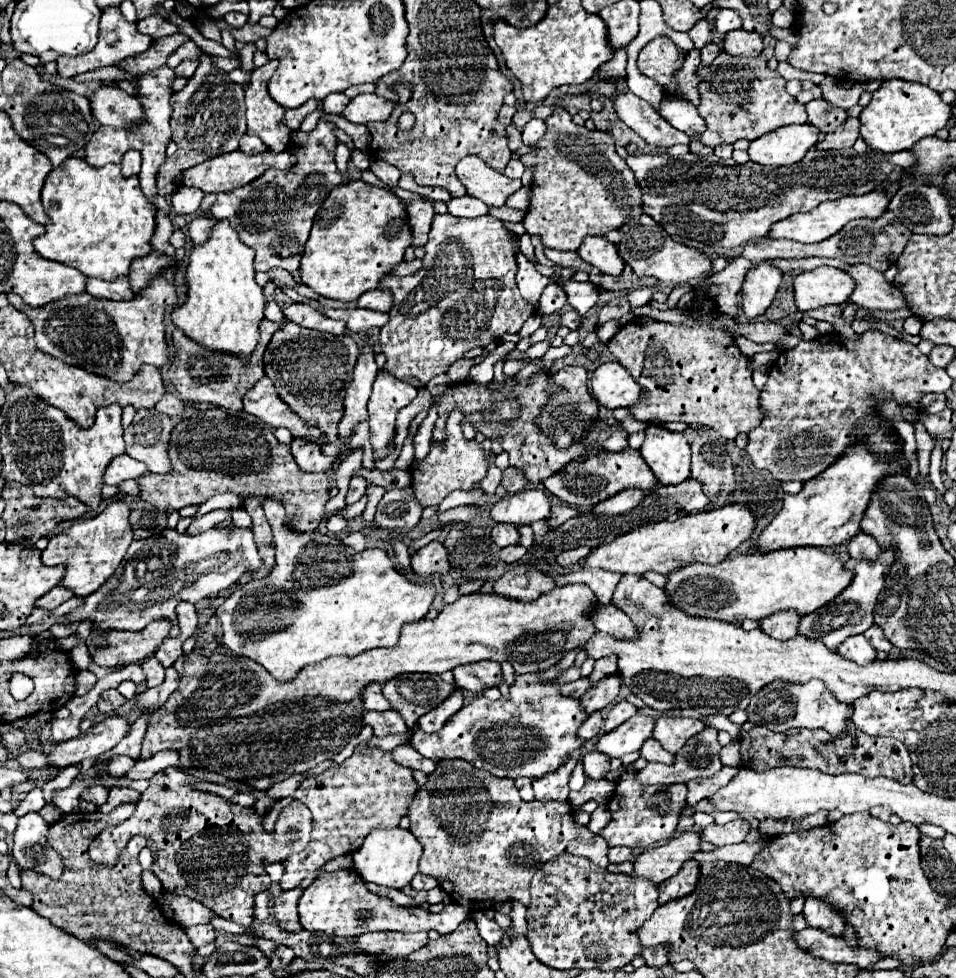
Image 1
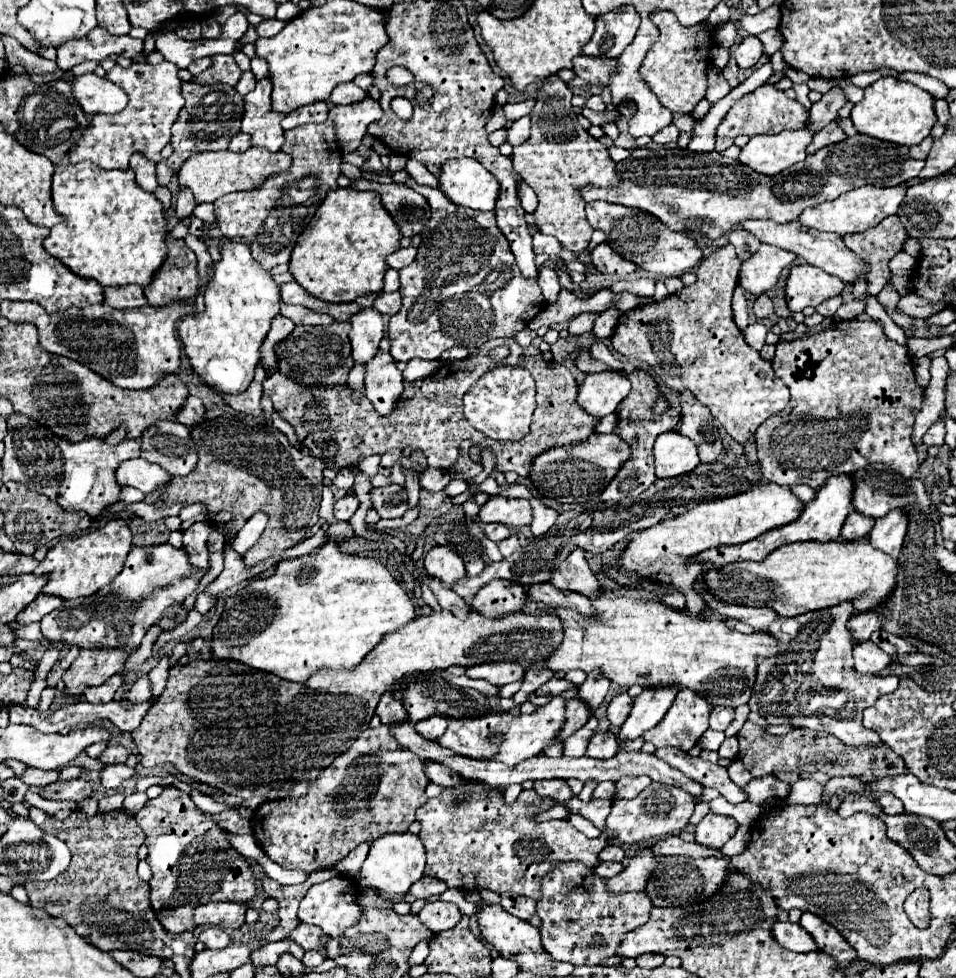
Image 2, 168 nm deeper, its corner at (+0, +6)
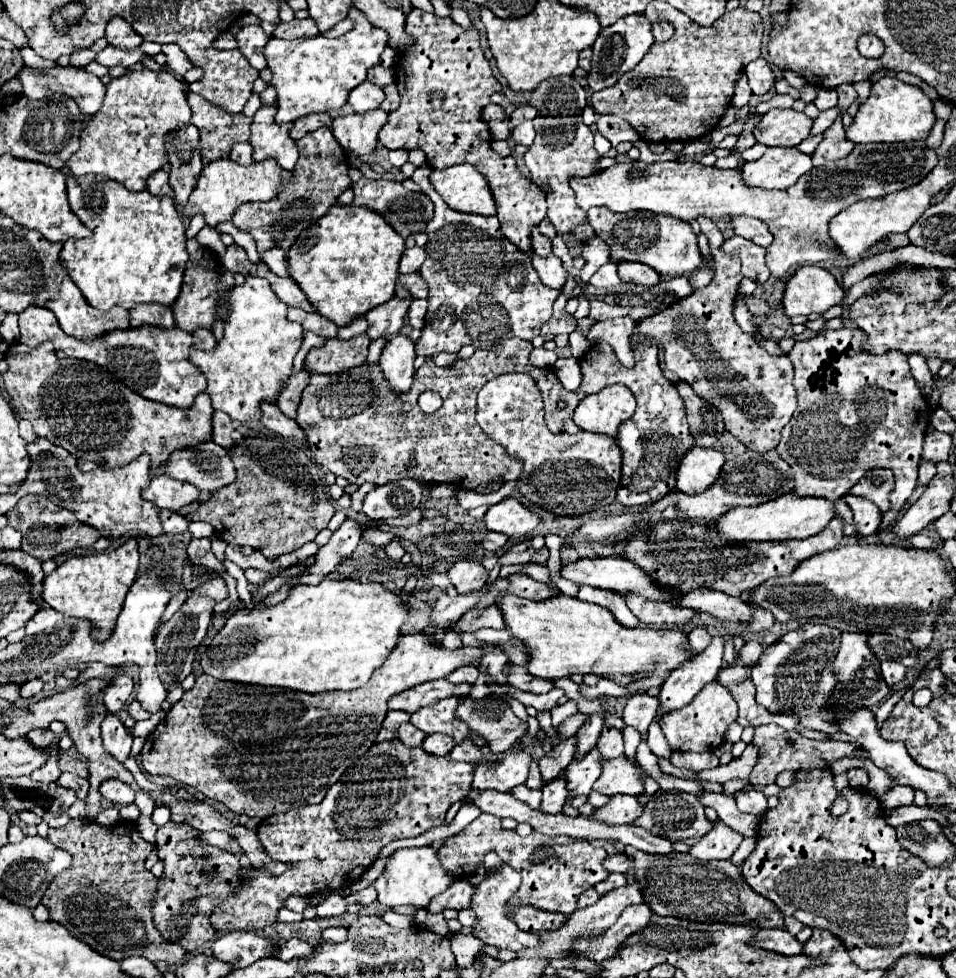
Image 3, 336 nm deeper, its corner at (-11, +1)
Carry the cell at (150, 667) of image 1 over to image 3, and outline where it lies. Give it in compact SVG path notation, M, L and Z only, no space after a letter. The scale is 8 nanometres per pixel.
M136 699L128 705L128 713L130 713L136 721L140 721L140 719L148 719L148 717L152 715L152 713L150 713L150 711L146 711L146 709L142 707L142 703L140 703L140 701L136 701Z

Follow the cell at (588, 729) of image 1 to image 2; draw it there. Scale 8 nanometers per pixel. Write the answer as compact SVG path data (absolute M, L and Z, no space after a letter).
M589 718L589 722L583 728L579 728L573 736L569 736L563 742L563 756L569 756L569 758L585 756L587 754L587 744L589 744L591 736L595 734L597 726L599 726L597 718Z

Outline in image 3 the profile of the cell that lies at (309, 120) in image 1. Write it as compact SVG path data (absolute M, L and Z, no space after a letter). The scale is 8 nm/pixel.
M372 109L368 113L350 113L336 117L332 133L348 155L368 155L376 149L378 131L384 127L388 113L384 109Z

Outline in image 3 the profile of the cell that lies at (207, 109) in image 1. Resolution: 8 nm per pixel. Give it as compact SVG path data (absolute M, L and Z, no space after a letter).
M188 93L186 99L192 107L190 123L200 131L202 165L228 157L234 143L250 139L250 117L244 113L228 113L196 93Z

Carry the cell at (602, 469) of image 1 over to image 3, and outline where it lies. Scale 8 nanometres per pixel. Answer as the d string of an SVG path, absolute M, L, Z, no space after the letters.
M506 373L488 381L478 393L476 421L492 441L502 445L510 455L522 459L524 469L520 475L518 491L528 501L556 515L584 515L614 503L622 473L622 451L616 445L616 439L600 433L550 433L542 417L542 393L528 373Z

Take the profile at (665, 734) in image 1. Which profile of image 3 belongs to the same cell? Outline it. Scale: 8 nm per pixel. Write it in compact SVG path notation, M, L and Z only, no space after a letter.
M716 681L708 683L686 707L680 711L672 711L660 719L662 733L666 735L666 741L670 749L676 751L692 751L692 753L710 753L716 751L716 747L722 745L724 733L732 721L738 717L738 707L732 695Z

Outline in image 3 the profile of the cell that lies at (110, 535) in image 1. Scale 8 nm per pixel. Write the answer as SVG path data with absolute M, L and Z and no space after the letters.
M130 537L114 551L68 557L44 579L42 599L46 601L48 607L62 611L66 617L74 615L80 619L88 619L96 631L94 637L104 641L116 623L116 615L120 613L124 595L128 593L128 587L134 583L136 573L138 573L138 543L134 537Z

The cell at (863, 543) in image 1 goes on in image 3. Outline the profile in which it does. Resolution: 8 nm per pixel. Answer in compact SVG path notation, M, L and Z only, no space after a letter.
M846 495L846 503L850 505L854 513L854 525L856 525L858 539L876 535L880 531L882 513L874 503L868 503L868 499L856 499L854 495Z

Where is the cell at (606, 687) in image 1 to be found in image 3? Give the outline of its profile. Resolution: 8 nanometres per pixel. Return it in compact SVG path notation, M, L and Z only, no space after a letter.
M576 735L562 739L558 745L554 745L554 749L538 761L544 783L556 779L560 771L564 771L568 763L574 759L574 753L576 753Z

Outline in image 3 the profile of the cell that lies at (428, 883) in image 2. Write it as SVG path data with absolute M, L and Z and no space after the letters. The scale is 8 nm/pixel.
M456 879L448 885L448 889L440 895L436 895L430 903L430 911L444 911L444 909L468 909L472 905L474 885L468 879Z

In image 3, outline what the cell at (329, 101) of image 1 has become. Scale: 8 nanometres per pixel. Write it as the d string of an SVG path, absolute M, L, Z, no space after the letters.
M364 81L364 83L360 83L360 87L352 89L350 97L348 97L348 105L356 113L366 113L370 109L376 109L376 107L380 107L382 101L384 101L384 91L368 81Z

